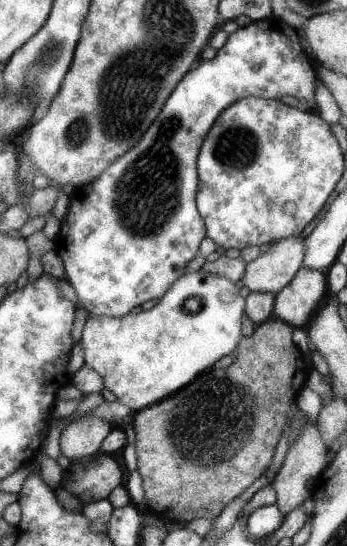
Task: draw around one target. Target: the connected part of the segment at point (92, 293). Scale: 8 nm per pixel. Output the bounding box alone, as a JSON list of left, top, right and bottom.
[55,17,319,317]

